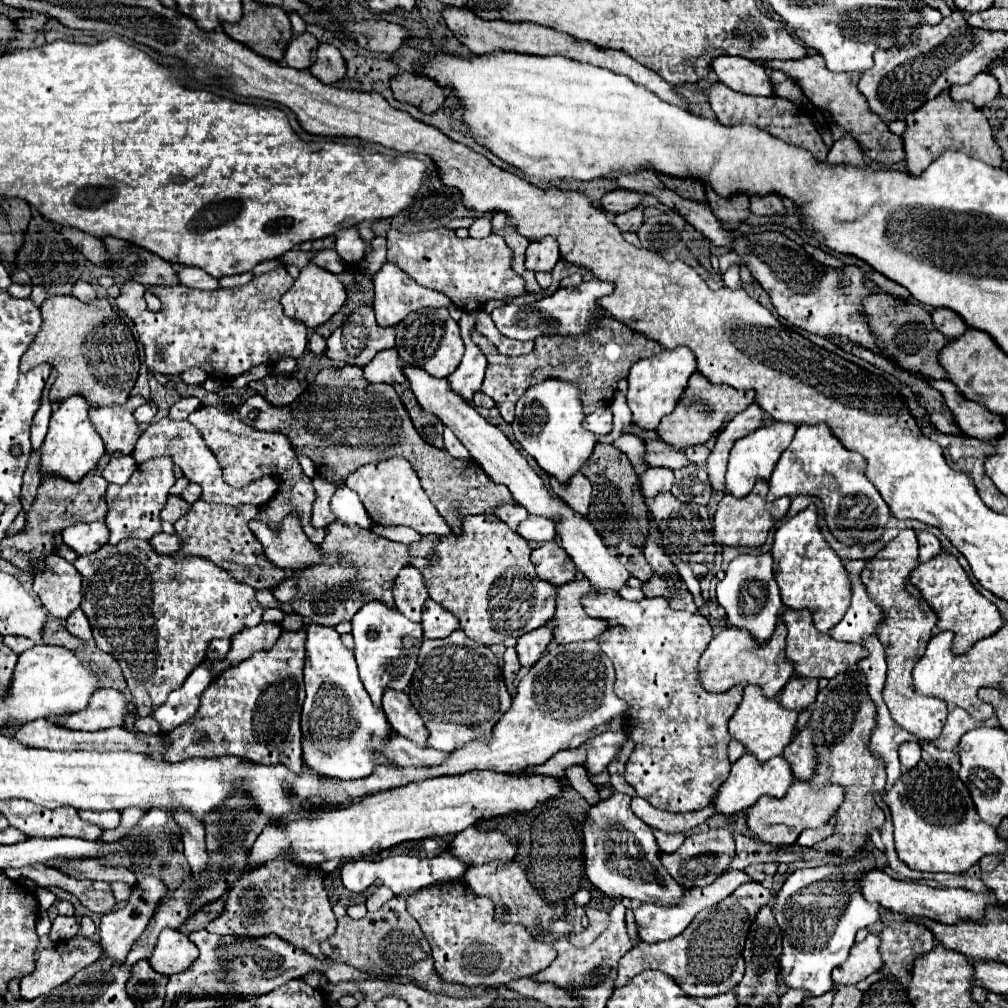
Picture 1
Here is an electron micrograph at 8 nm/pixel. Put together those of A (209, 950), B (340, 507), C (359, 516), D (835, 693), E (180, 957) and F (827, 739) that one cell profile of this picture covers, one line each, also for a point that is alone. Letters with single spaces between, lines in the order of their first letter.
A
B C
D F
E

